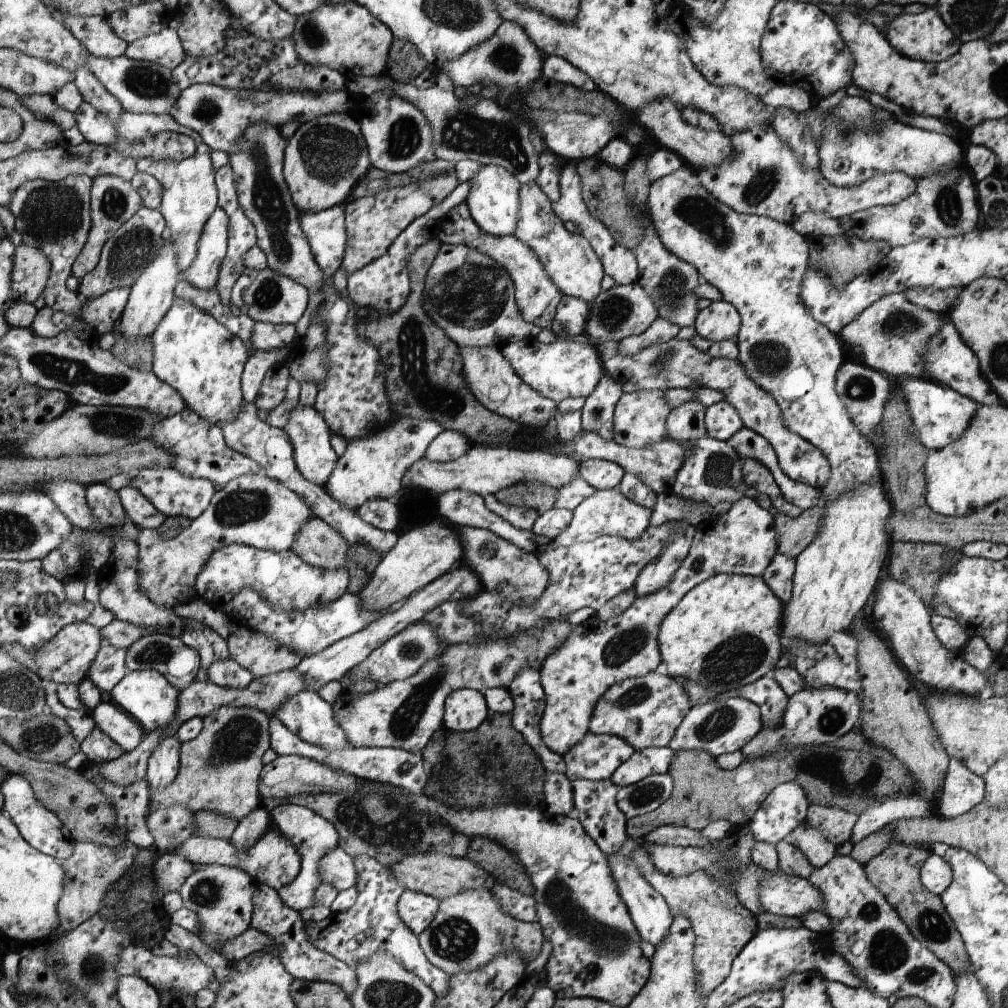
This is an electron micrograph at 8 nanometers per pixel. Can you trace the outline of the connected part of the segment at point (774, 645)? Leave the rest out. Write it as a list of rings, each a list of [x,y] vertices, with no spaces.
[[[722,574],[697,585],[659,627],[659,647],[665,664],[663,673],[672,679],[684,678],[688,682],[696,682],[710,692],[712,699],[726,694],[728,690],[743,689],[759,681],[776,666],[782,656],[781,632],[778,632],[782,602],[776,596],[767,583],[756,576]]]

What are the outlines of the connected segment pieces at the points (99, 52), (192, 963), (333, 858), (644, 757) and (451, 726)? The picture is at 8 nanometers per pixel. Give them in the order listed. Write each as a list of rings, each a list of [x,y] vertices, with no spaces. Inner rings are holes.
[[[56,7],[53,10],[62,23],[66,24],[67,28],[75,35],[75,38],[87,48],[91,56],[96,56],[96,58],[116,58],[125,55],[127,43],[112,32],[107,17],[94,15],[86,18],[74,18],[70,14],[57,13]]]
[[[128,944],[128,946],[120,948],[115,969],[119,975],[136,974],[142,976],[158,992],[172,990],[178,994],[194,996],[200,990],[208,989],[208,984],[212,982],[212,978],[216,978],[214,970],[190,951],[180,949],[176,956],[156,956],[147,948],[136,944]]]
[[[342,846],[320,858],[320,880],[338,890],[338,893],[356,886],[358,870],[353,858]]]
[[[669,747],[635,750],[628,760],[616,768],[609,780],[620,788],[632,785],[651,775],[667,774],[674,754],[674,750]]]
[[[459,689],[446,701],[443,727],[447,732],[470,732],[477,730],[490,713],[486,696],[472,689]]]

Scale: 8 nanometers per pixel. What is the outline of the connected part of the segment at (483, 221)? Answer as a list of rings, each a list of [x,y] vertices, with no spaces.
[[[486,165],[478,170],[478,174],[469,181],[473,184],[467,204],[472,219],[481,231],[492,236],[512,236],[518,228],[520,220],[520,202],[518,200],[518,180],[502,166]]]

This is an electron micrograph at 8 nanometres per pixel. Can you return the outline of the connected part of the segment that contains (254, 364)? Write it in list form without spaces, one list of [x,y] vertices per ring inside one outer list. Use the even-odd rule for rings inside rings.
[[[295,344],[288,348],[276,348],[276,350],[270,350],[270,352],[260,352],[254,347],[251,348],[250,357],[242,375],[243,400],[246,400],[246,402],[255,401],[268,368],[284,360],[294,347]]]

